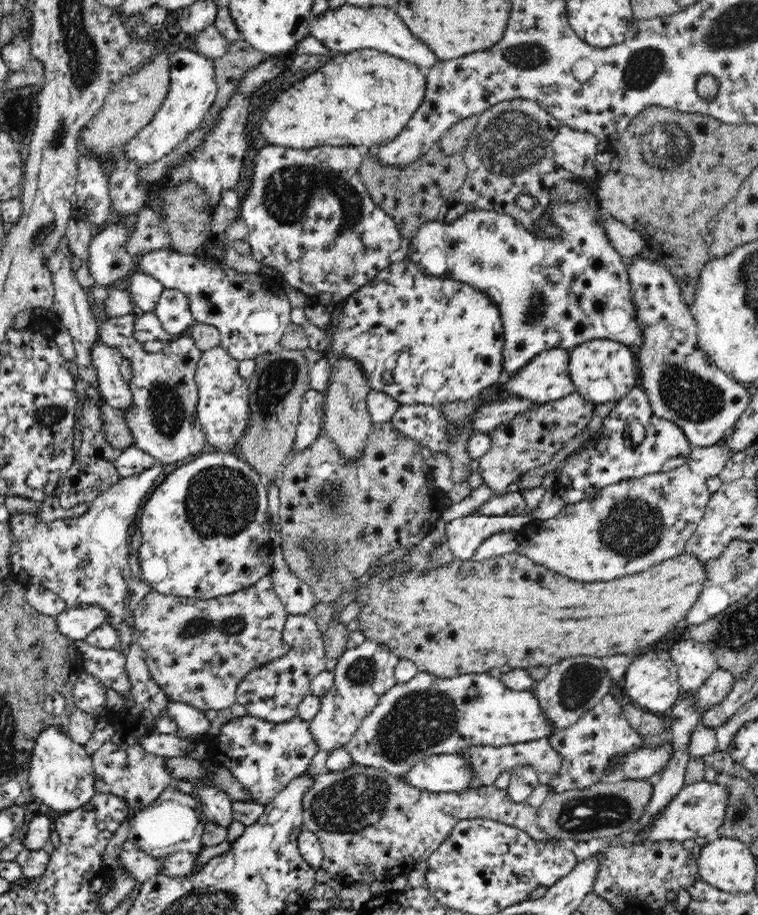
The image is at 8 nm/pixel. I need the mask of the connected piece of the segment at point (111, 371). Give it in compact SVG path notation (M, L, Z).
M98 334L90 350L90 357L92 357L92 366L97 374L100 399L123 413L129 405L132 405L132 391L120 373L123 356L119 350L99 340Z

